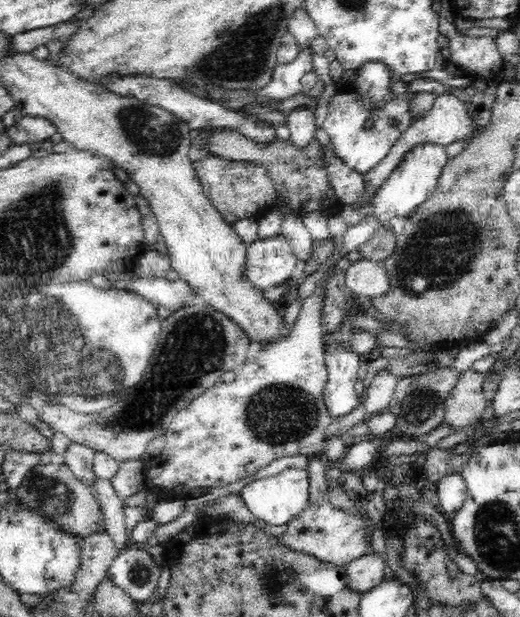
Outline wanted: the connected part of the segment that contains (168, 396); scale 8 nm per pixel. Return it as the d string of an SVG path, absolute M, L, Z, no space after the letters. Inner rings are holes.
M198 302L195 305L180 307L161 322L161 333L149 366L138 384L131 386L129 391L114 406L98 411L98 414L76 414L66 406L44 404L40 420L46 422L55 432L61 432L72 442L83 444L103 452L122 463L130 459L144 459L147 444L157 436L166 432L171 418L180 410L185 409L194 398L205 390L221 382L220 376L228 370L236 371L245 364L251 342L249 335L222 311L210 305Z

